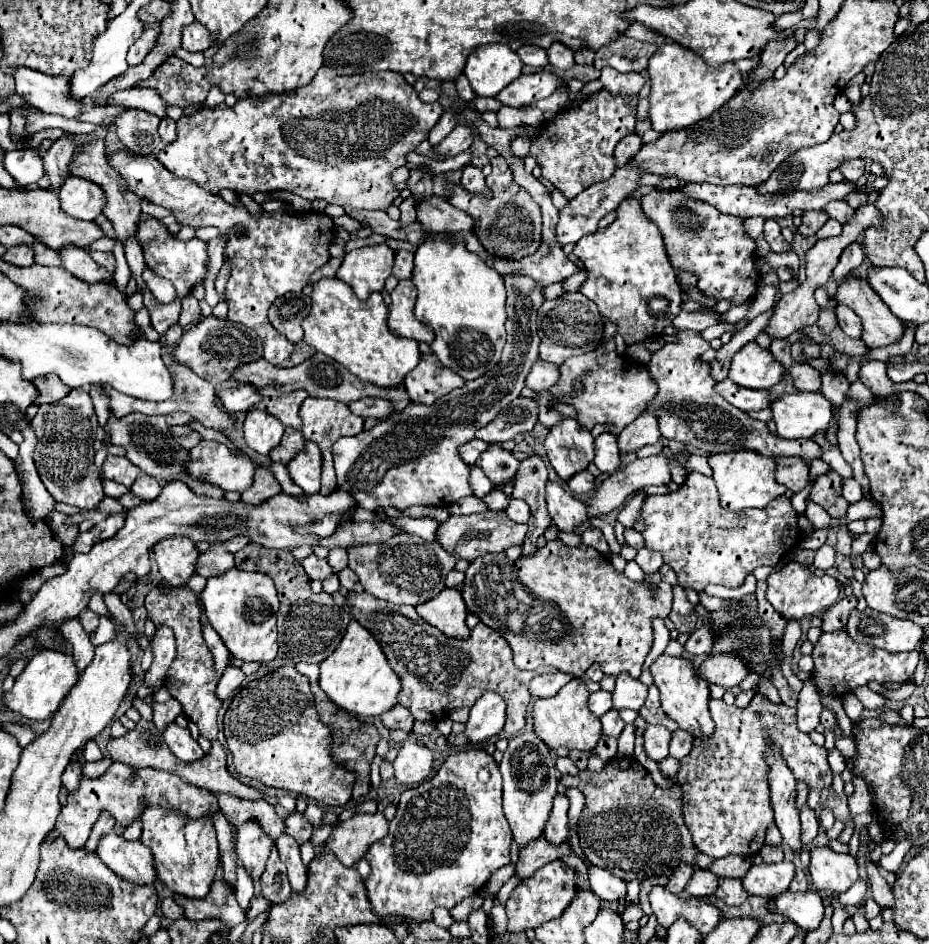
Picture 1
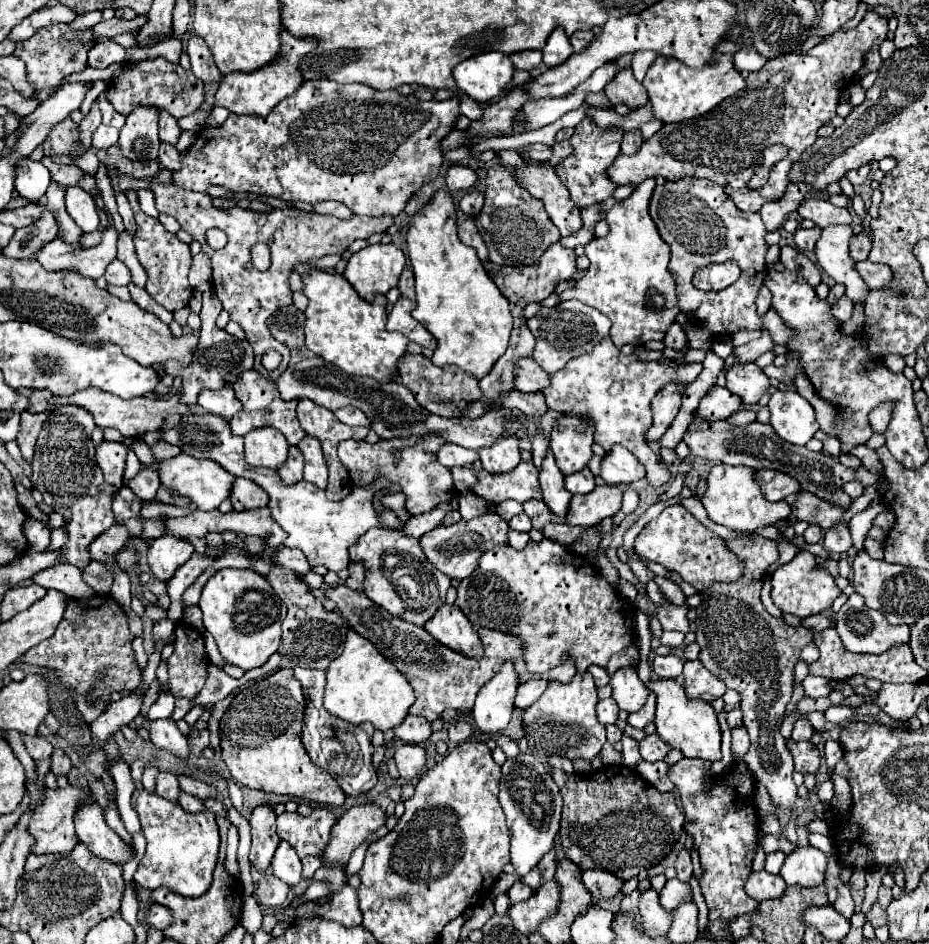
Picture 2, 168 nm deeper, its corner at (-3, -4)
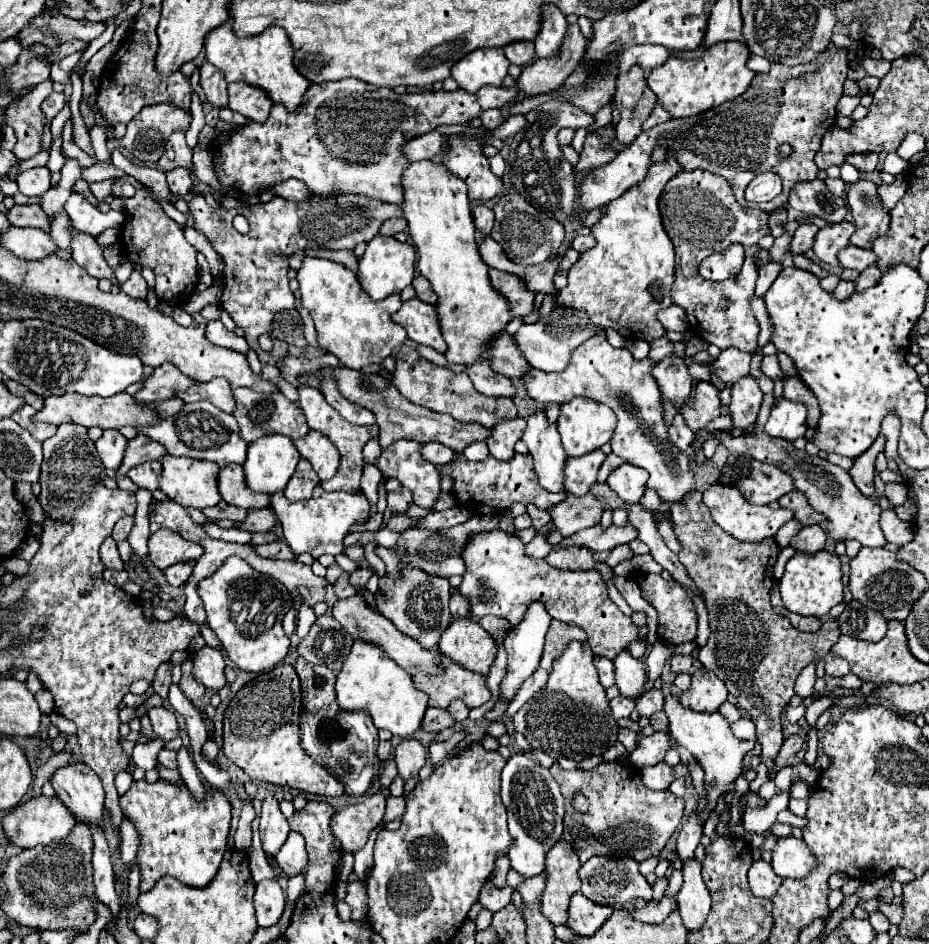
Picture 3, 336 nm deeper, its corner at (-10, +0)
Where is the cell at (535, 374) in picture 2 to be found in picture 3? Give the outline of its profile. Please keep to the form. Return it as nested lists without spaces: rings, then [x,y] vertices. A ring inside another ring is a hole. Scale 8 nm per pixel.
[[[501,333],[497,335],[497,339],[493,339],[491,345],[493,347],[489,351],[489,361],[493,363],[493,369],[503,377],[523,379],[525,371],[529,371],[531,367],[521,355],[521,349],[517,347],[515,339],[509,333]]]

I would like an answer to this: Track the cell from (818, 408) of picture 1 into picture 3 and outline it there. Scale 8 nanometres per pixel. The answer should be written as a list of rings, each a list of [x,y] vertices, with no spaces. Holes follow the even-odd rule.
[[[777,397],[771,407],[771,417],[765,423],[765,431],[773,437],[783,437],[795,441],[807,431],[807,407],[799,401],[789,401],[787,397]]]

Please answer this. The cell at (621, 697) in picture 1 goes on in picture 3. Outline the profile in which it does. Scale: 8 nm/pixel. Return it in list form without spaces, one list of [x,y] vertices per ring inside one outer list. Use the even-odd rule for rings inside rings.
[[[621,651],[613,663],[615,663],[615,685],[619,687],[621,695],[629,699],[639,699],[643,695],[643,687],[647,681],[645,661],[633,659],[629,651]]]

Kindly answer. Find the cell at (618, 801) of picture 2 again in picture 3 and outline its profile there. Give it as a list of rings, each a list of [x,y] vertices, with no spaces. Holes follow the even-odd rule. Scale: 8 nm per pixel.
[[[559,763],[551,767],[553,779],[559,783],[565,797],[565,831],[567,841],[581,863],[593,855],[623,857],[629,855],[637,863],[659,855],[667,845],[669,837],[679,829],[685,801],[671,791],[653,791],[641,783],[641,773],[629,763],[601,763],[589,771],[561,769]],[[575,795],[585,795],[589,811],[579,813],[573,809]]]

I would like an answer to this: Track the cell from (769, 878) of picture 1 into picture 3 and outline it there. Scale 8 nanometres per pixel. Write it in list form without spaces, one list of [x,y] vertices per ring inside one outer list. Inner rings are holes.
[[[759,859],[751,865],[749,887],[751,887],[755,897],[771,899],[775,895],[775,891],[781,887],[781,883],[783,883],[783,879],[777,873],[773,873],[773,867],[767,861]]]

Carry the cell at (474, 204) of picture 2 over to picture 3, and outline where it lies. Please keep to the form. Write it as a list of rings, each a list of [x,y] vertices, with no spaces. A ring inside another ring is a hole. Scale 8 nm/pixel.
[[[475,205],[473,207],[473,219],[475,219],[475,227],[483,235],[489,235],[491,233],[491,227],[493,227],[493,211],[487,205]]]

